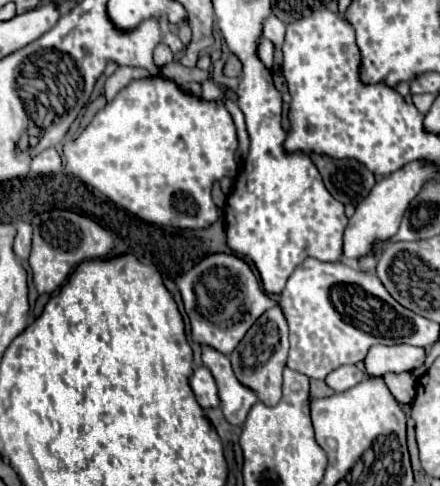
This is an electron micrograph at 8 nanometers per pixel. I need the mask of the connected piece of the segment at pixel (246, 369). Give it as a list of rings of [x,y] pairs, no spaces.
[[[274,306],[252,324],[252,328],[246,332],[246,336],[230,354],[230,362],[242,386],[250,388],[258,396],[258,400],[264,402],[266,406],[276,406],[282,398],[282,370],[286,366],[286,356],[288,356],[288,326],[280,306]]]

